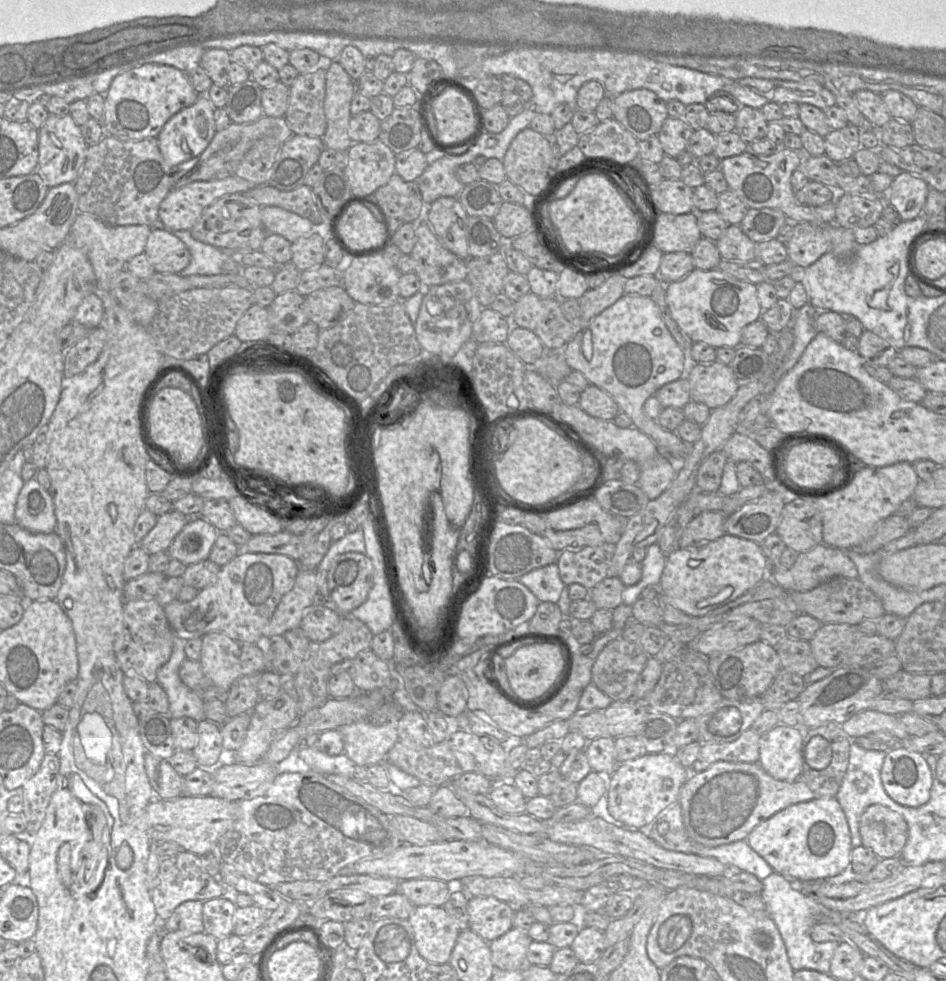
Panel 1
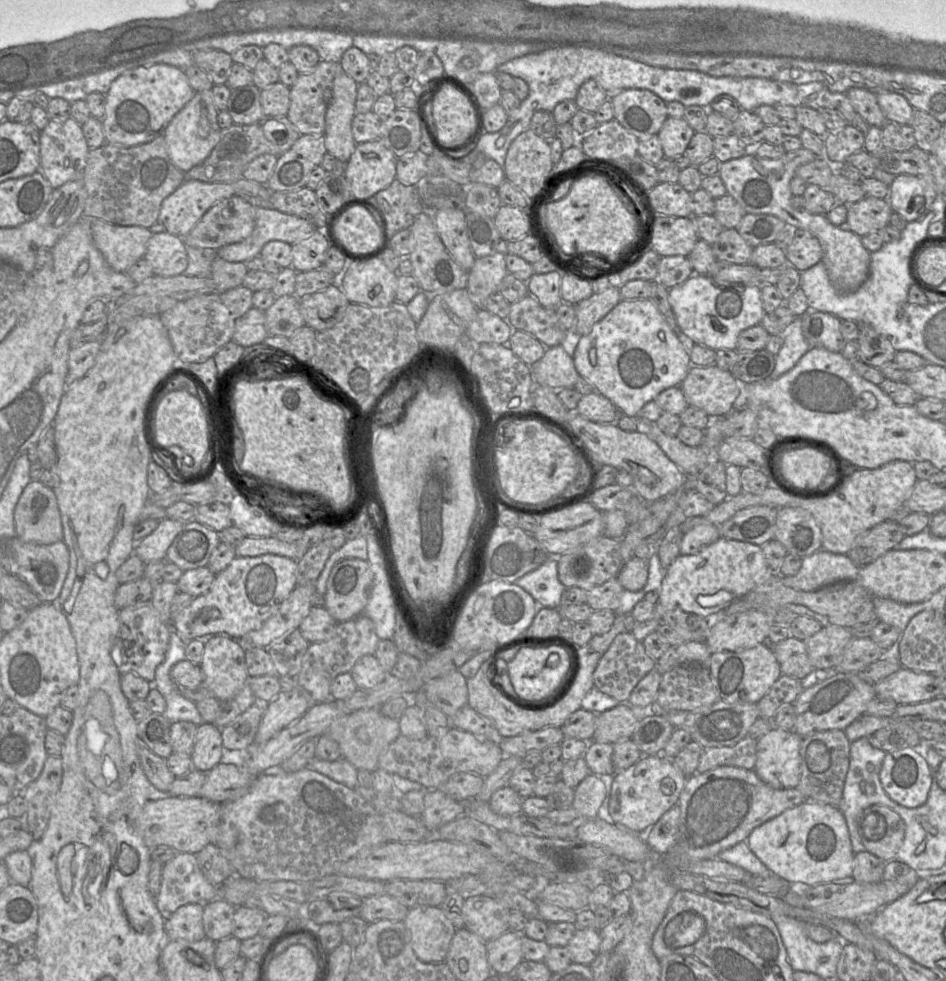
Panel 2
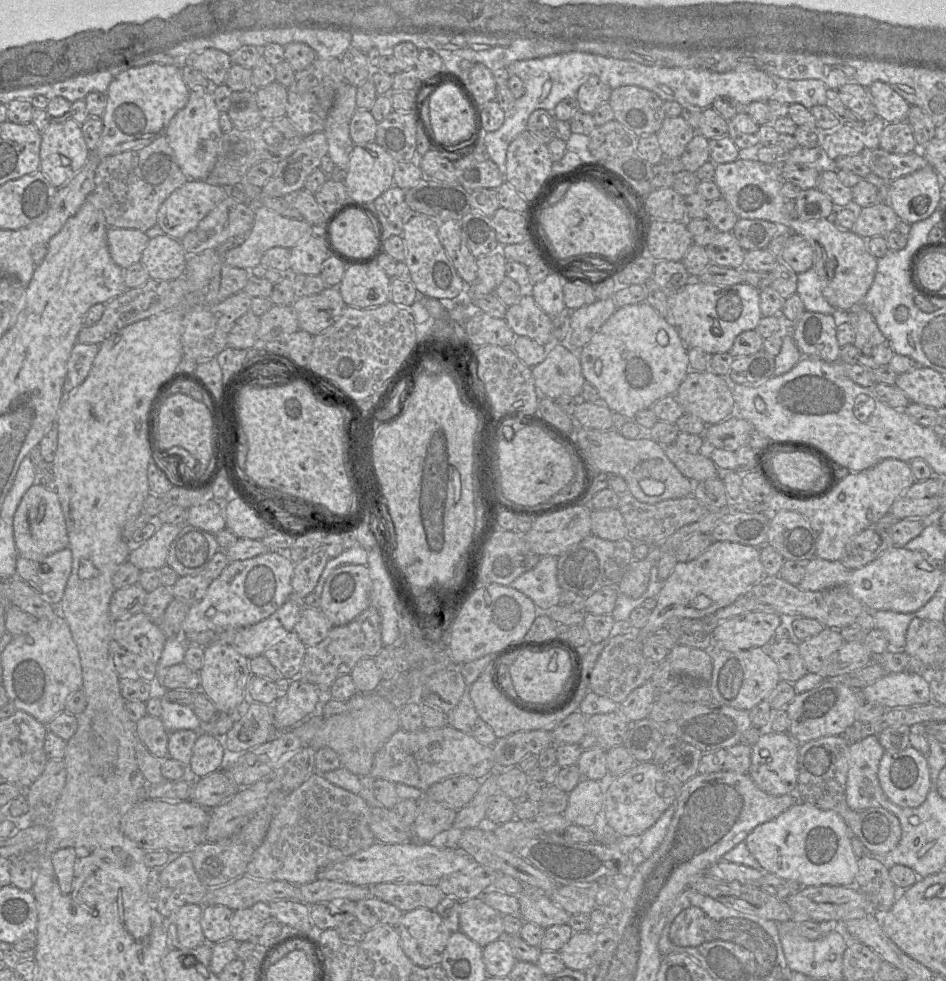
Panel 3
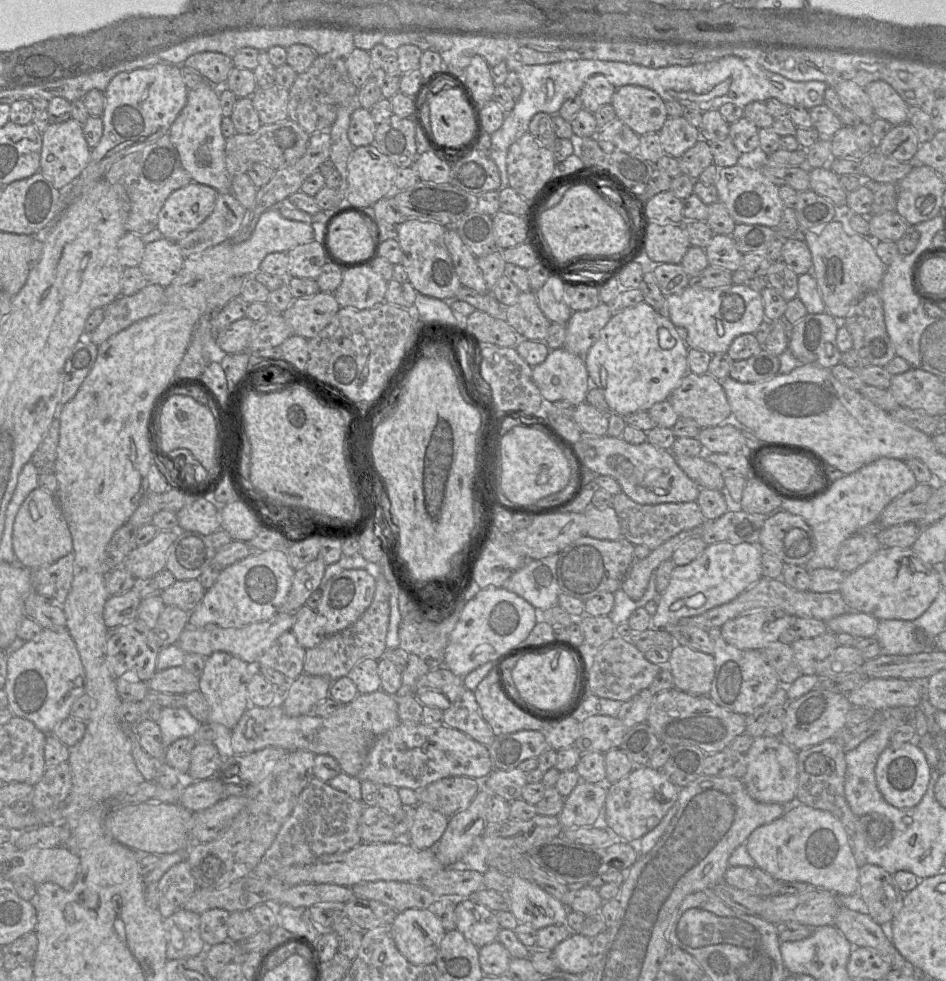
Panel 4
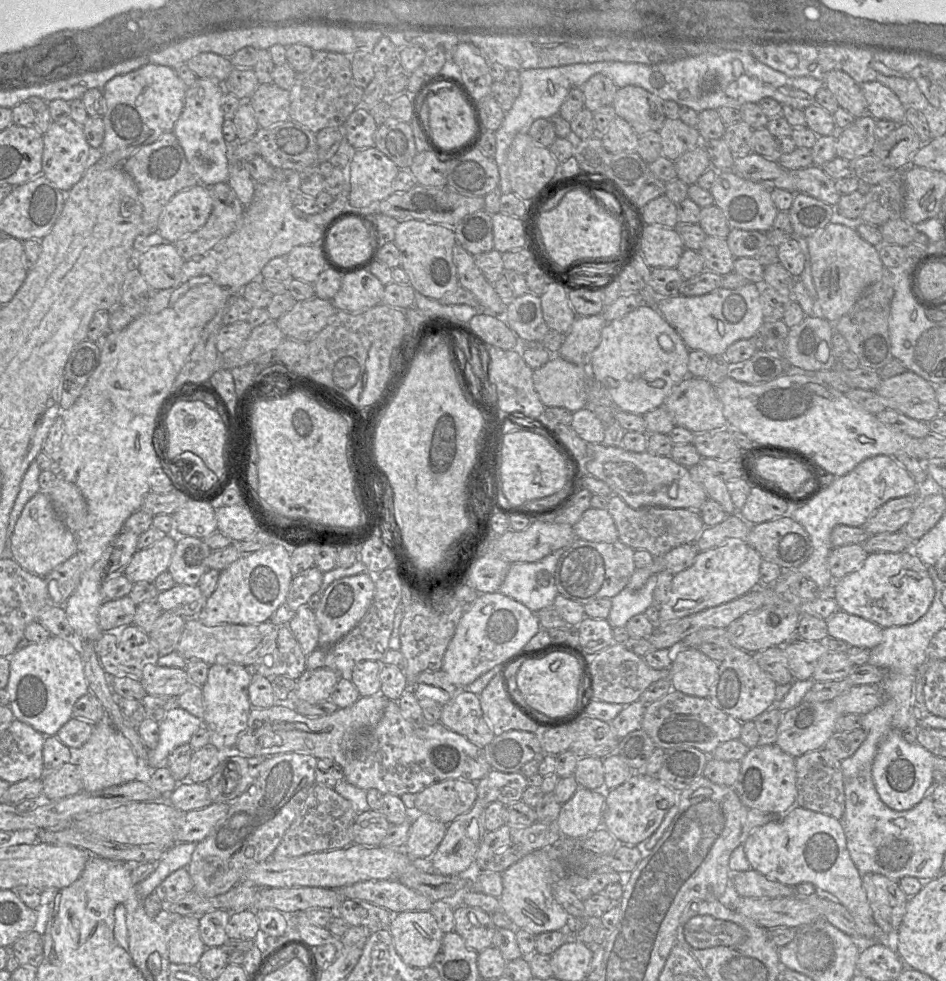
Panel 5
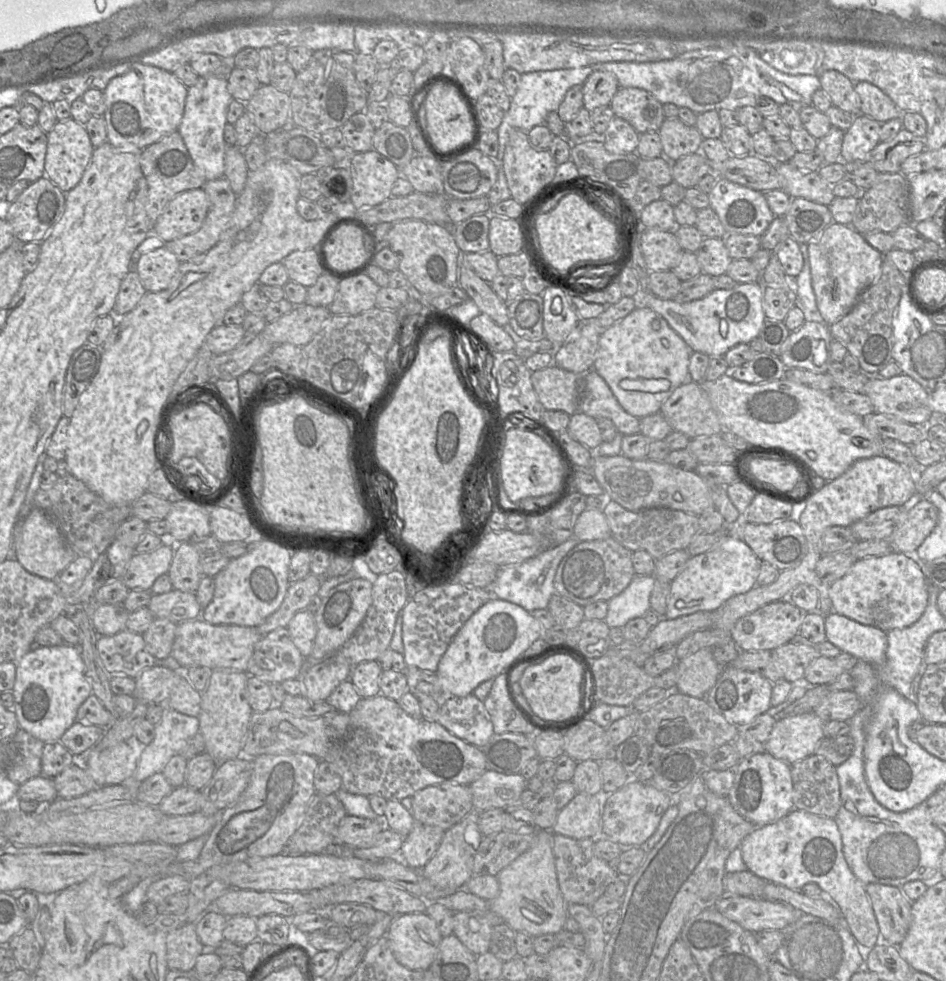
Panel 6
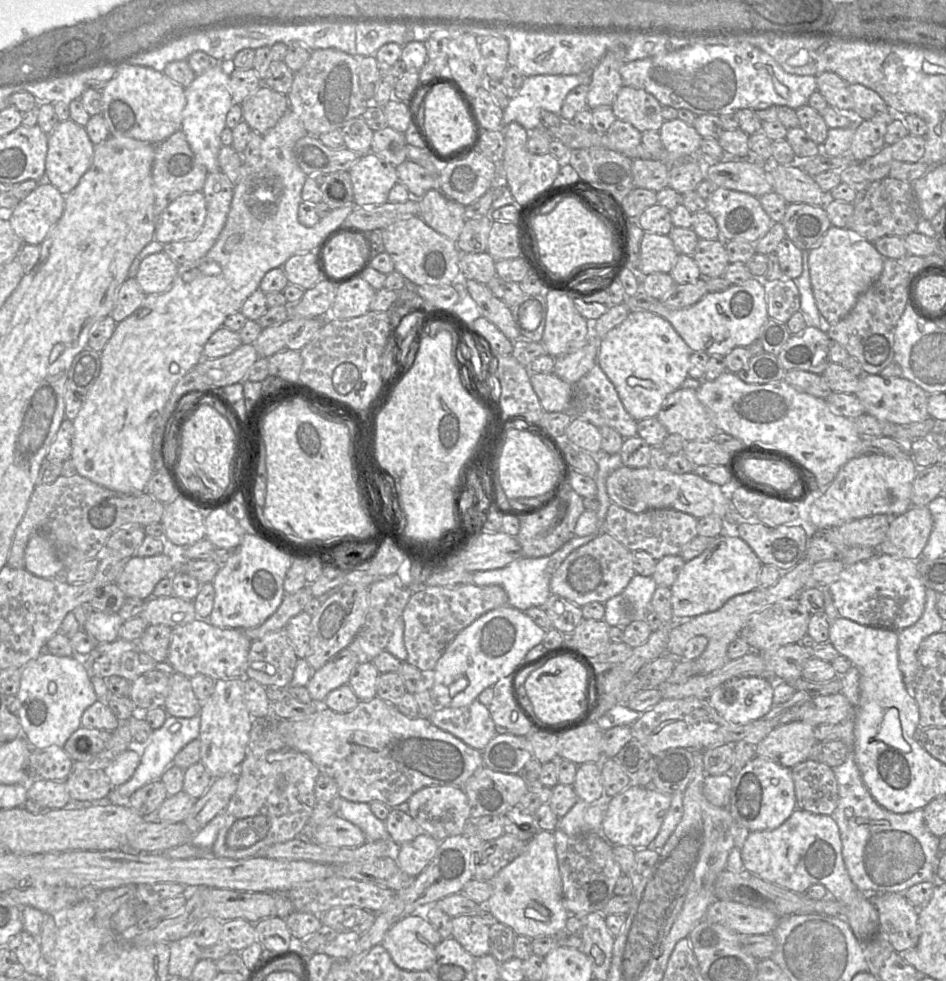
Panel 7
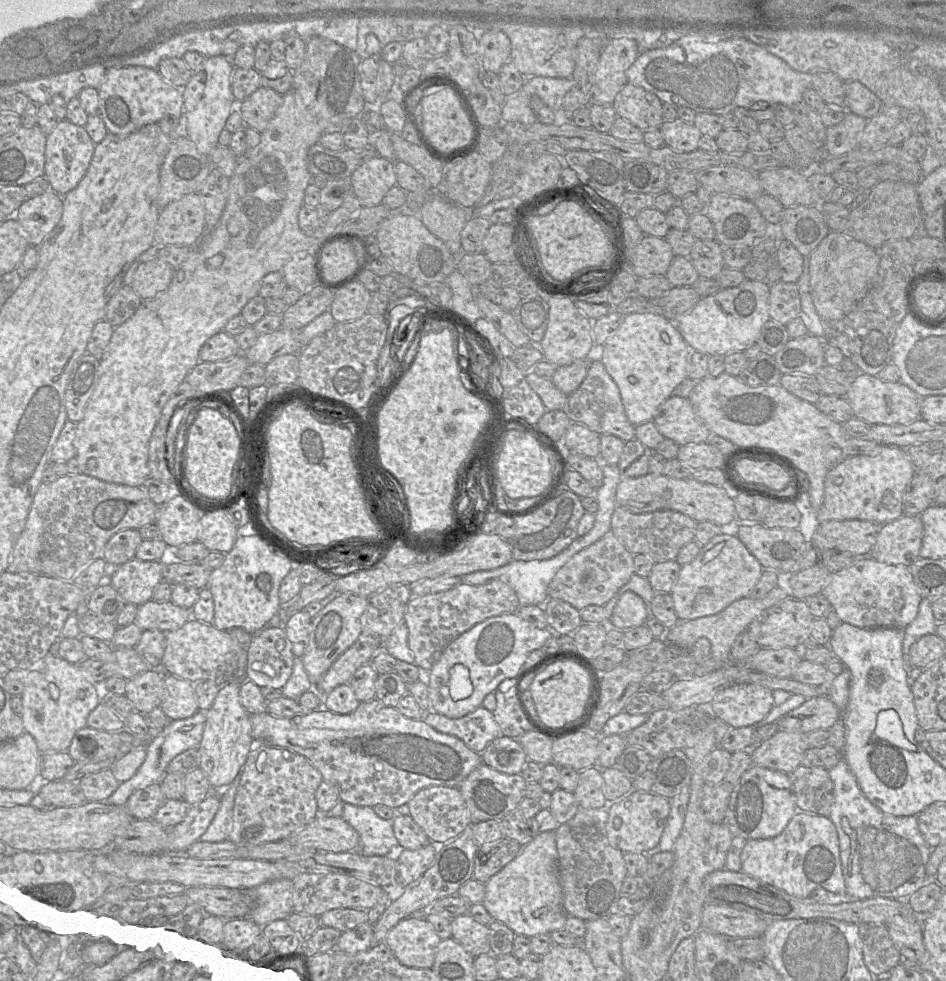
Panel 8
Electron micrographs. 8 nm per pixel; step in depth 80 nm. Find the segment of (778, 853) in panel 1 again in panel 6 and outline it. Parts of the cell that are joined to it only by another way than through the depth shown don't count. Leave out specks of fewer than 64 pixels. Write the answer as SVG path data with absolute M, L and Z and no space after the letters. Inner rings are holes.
M793 808L776 822L756 826L740 848L747 870L765 881L792 890L815 883L829 893L837 903L843 922L862 949L872 949L880 942L881 934L865 884L853 874L844 858L842 837L834 818Z

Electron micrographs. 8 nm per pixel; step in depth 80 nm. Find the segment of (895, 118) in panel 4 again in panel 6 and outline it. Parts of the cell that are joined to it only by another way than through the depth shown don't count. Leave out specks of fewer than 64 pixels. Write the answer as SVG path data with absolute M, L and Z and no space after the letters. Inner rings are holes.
M858 82L854 88L861 99L860 114L880 123L901 117L894 102L878 87L869 82Z

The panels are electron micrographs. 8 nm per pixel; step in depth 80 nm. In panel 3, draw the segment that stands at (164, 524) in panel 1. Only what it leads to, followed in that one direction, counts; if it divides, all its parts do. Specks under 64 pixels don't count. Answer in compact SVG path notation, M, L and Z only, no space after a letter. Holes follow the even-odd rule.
M158 525L156 532L140 546L131 546L128 561L140 571L159 570L167 563L171 543L180 533L180 526Z

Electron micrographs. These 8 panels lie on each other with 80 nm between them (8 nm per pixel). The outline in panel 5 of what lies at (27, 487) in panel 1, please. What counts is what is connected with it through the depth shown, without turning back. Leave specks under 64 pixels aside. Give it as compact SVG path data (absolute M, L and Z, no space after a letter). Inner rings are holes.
M37 492L24 506L11 537L10 556L25 570L45 577L77 553L77 541L58 517L48 495Z

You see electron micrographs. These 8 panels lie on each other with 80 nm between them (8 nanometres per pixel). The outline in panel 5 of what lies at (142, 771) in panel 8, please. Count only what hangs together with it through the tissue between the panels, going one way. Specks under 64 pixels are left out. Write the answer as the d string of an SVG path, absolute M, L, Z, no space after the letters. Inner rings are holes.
M169 706L165 710L165 715L159 721L159 741L157 746L148 751L147 767L149 769L156 769L165 762L170 753L177 747L188 743L192 735L202 726L202 720L190 714L186 710L178 706Z

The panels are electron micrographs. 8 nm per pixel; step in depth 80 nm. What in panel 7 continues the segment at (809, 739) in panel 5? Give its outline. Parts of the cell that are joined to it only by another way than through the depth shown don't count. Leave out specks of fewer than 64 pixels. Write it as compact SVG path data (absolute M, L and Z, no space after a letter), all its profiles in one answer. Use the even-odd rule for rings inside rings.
M795 720L773 729L756 745L756 756L792 769L808 759L816 743L815 727Z

